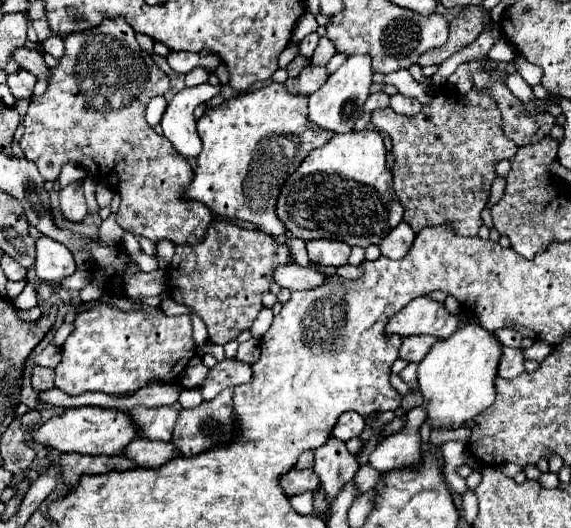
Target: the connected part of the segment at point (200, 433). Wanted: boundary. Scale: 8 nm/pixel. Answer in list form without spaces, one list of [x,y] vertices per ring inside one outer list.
[[[226,388],[210,402],[202,402],[200,406],[190,408],[190,410],[180,410],[180,416],[178,416],[176,426],[174,426],[172,442],[182,452],[182,456],[192,458],[192,456],[208,452],[212,448],[226,446],[226,444],[230,444],[230,440],[234,440],[238,424],[236,424],[234,406],[232,406],[232,394],[234,394],[232,388]]]

